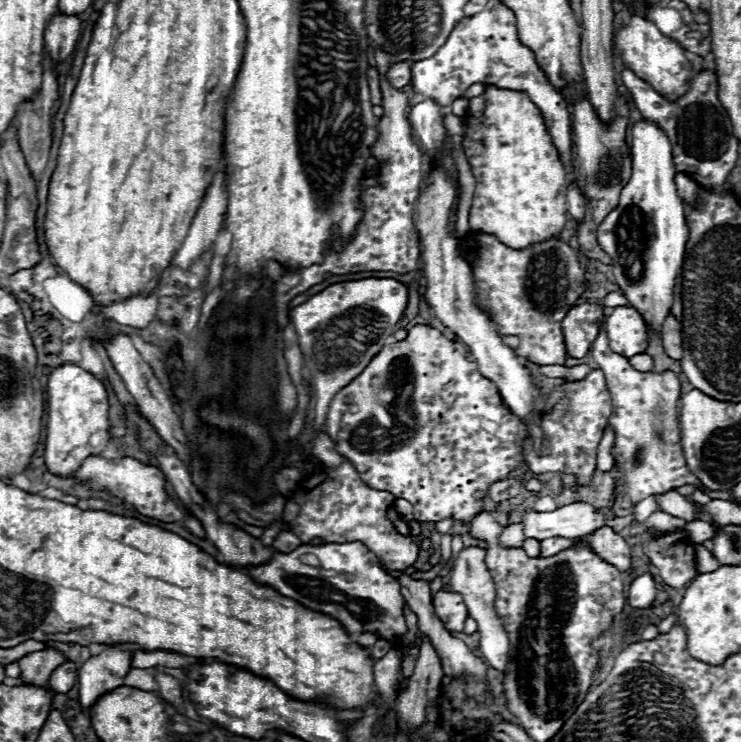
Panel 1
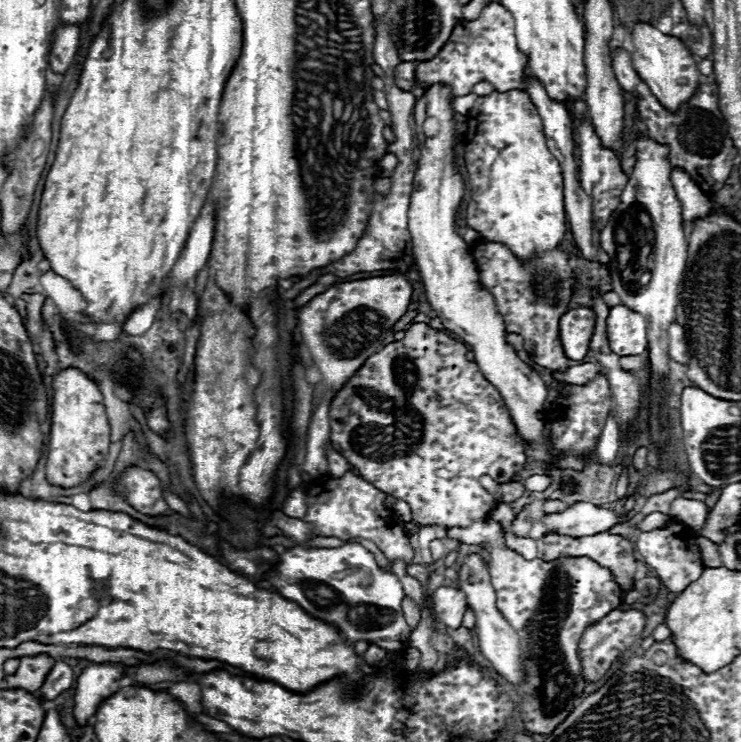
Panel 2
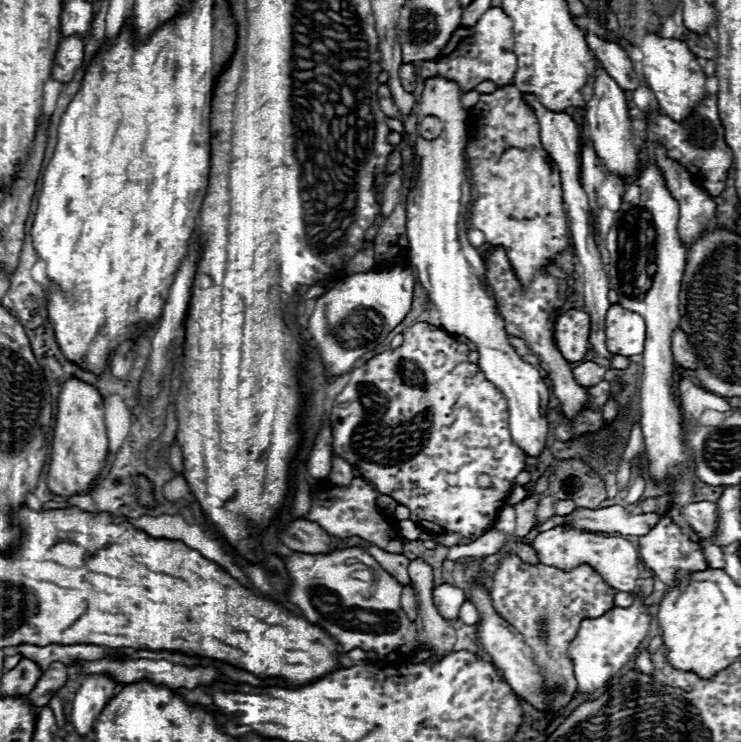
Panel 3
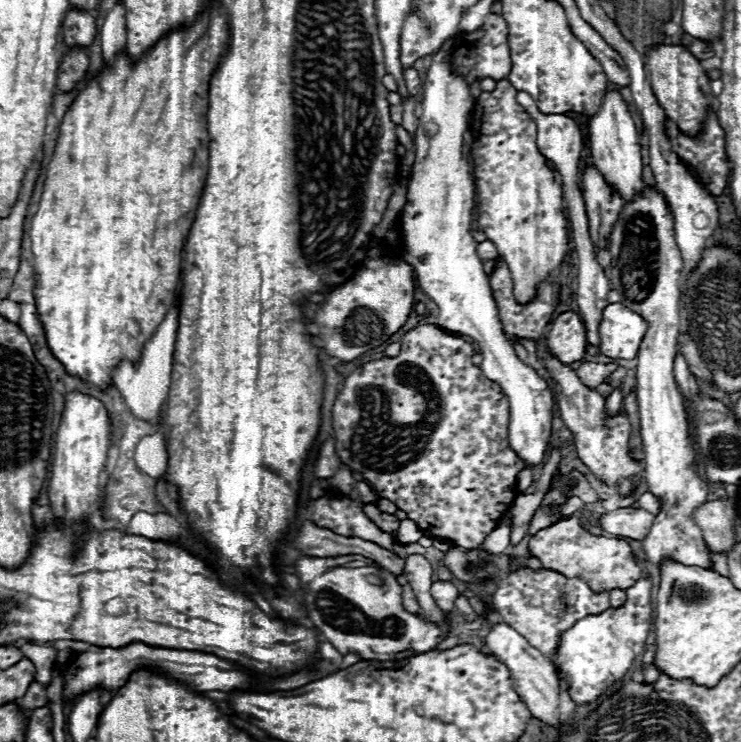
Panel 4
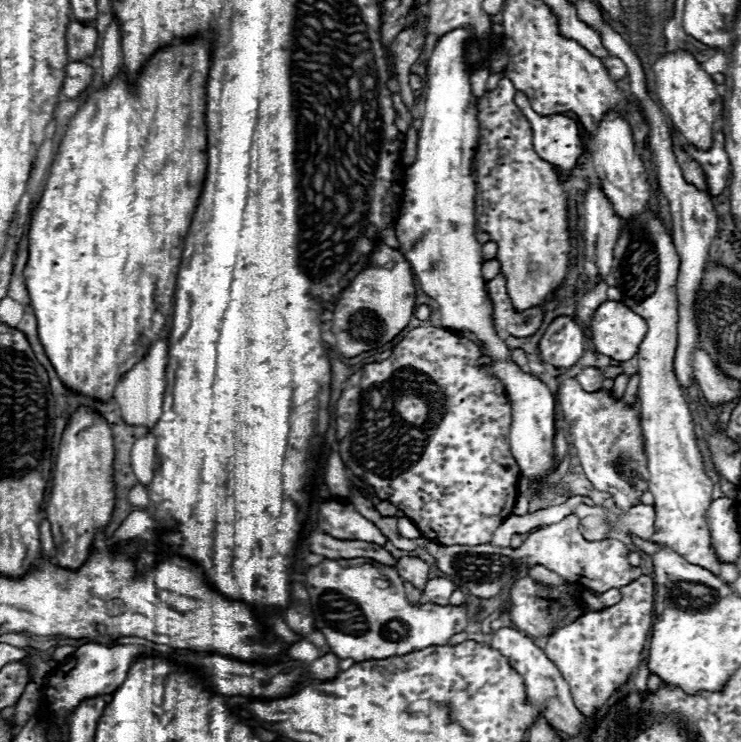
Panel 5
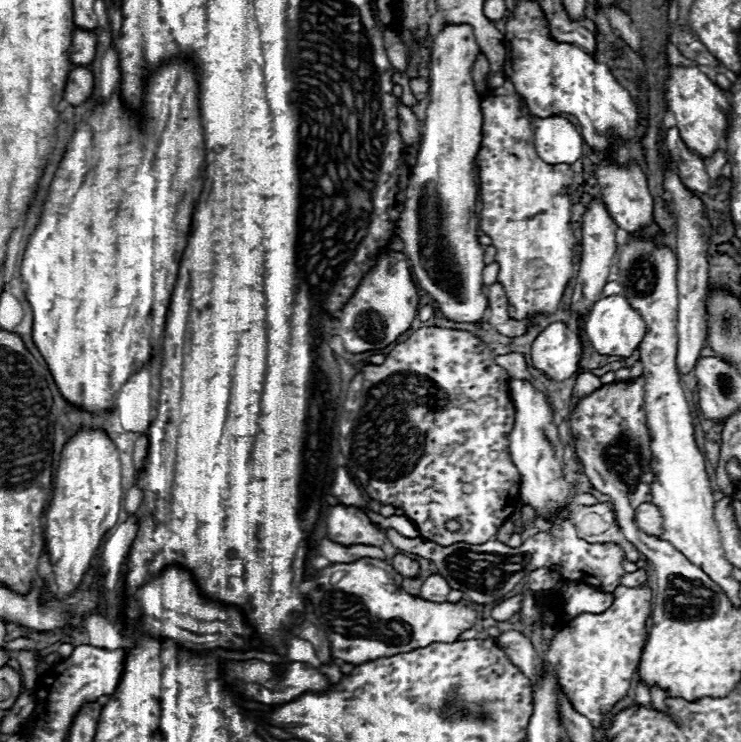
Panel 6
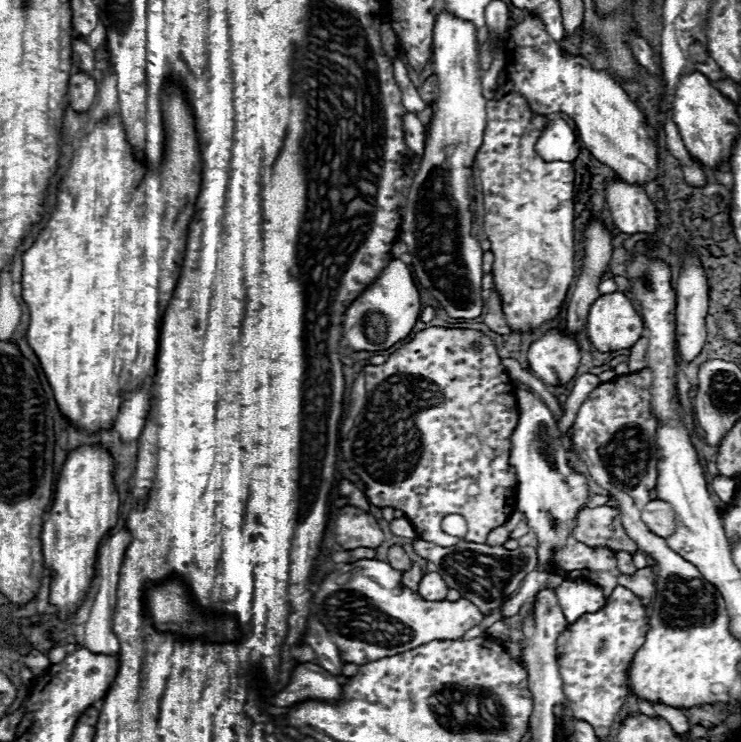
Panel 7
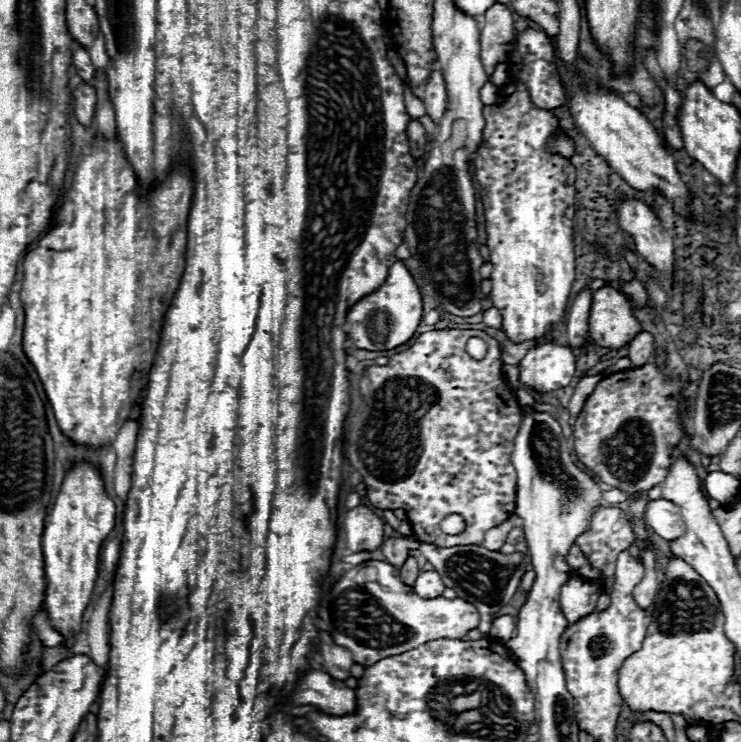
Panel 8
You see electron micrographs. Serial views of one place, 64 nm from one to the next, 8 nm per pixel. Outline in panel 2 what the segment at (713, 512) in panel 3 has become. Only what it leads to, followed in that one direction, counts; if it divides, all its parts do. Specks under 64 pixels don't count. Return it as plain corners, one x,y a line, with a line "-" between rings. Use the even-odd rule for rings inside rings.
676,498
670,504
670,516
678,518
680,522
684,522
686,526
694,528
694,530
702,530
706,518
708,518
710,508
704,502
698,500
686,500
686,498

